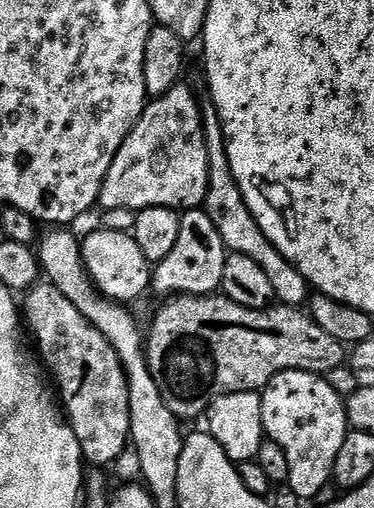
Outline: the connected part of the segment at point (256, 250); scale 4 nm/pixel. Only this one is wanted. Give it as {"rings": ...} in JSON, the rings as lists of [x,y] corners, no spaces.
{"rings":[[[212,106],[202,107],[201,121],[205,127],[207,162],[209,163],[209,185],[203,211],[207,214],[207,218],[211,218],[211,222],[215,222],[215,230],[219,230],[225,247],[230,253],[238,252],[253,259],[267,273],[276,303],[300,309],[310,299],[309,283],[305,281],[303,274],[299,274],[299,270],[295,270],[295,266],[291,262],[287,262],[287,258],[283,258],[283,254],[279,254],[279,250],[275,250],[275,246],[267,238],[267,234],[263,234],[259,222],[255,222],[255,218],[235,182],[235,174],[231,174],[231,162],[227,158],[225,135],[221,129],[221,119],[217,109]]]}

